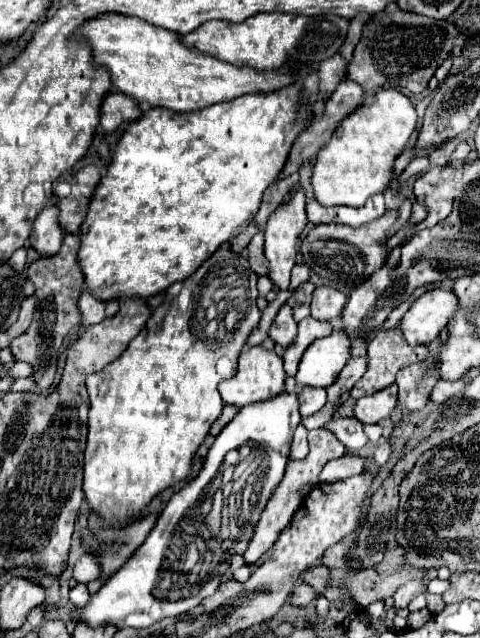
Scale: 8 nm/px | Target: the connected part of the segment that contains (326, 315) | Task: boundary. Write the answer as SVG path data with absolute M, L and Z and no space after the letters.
M318 286L312 294L310 304L310 316L320 322L334 322L342 316L342 310L346 306L348 298L330 286Z

